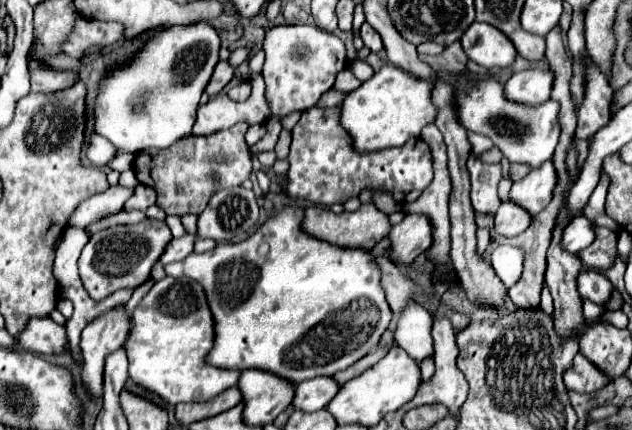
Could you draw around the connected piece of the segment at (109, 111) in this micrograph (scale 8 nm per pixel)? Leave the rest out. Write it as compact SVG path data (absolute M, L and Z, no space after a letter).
M211 22L153 32L145 48L127 64L109 72L93 106L95 132L125 154L145 148L169 148L191 134L201 92L219 62L221 36Z

